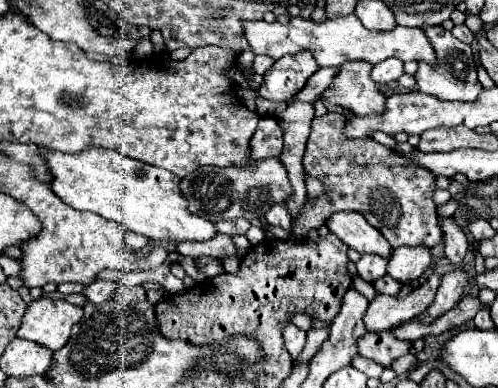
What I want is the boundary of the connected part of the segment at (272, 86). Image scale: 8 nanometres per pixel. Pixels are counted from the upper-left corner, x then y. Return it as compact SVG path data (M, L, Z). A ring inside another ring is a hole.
M298 52L280 58L264 74L264 82L258 88L258 96L274 102L292 100L308 82L308 78L318 70L318 62L310 52Z

